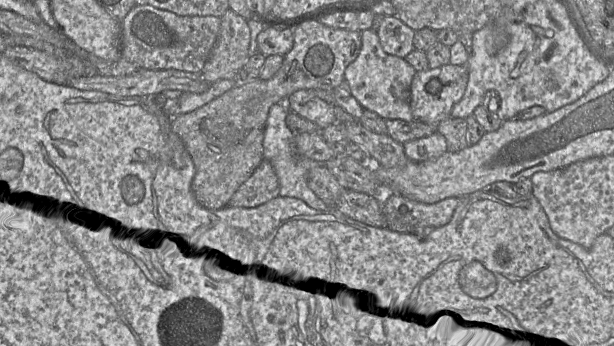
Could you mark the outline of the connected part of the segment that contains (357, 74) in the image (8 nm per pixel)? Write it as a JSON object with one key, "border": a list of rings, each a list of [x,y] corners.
{"border":[[[368,29],[361,32],[362,45],[358,57],[344,72],[344,80],[350,85],[351,95],[365,109],[384,120],[415,120],[410,107],[411,83],[416,70],[404,59],[384,52],[377,32]]]}

